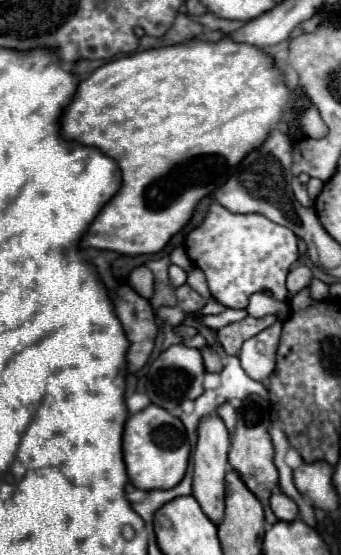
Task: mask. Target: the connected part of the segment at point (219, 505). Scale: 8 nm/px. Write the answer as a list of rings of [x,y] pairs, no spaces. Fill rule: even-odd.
[[[207,416],[199,424],[199,440],[193,454],[193,496],[213,524],[221,524],[225,510],[225,474],[227,474],[229,432],[219,416]]]

